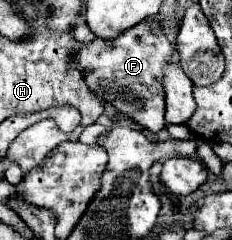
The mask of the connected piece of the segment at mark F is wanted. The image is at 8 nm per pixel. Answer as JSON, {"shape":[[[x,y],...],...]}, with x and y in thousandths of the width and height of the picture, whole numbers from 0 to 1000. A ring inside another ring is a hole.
{"shape":[[[608,92],[530,133],[487,183],[409,158],[392,183],[358,183],[332,258],[358,275],[375,358],[496,450],[530,492],[565,492],[677,558],[711,533],[711,383],[703,383],[703,283],[737,250],[737,183],[711,150],[668,150],[677,92]]]}

